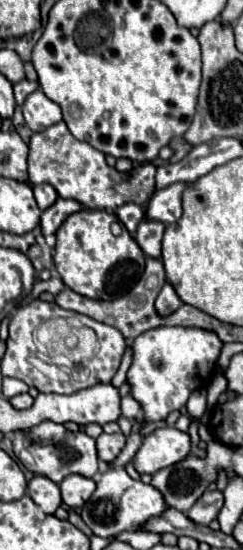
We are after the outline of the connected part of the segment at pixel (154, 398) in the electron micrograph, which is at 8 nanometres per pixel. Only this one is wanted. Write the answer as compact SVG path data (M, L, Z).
M155 327L133 339L133 361L127 369L127 383L133 399L143 407L143 417L135 419L123 451L111 463L113 467L123 467L133 459L143 441L141 429L145 423L165 419L169 411L181 409L193 391L205 389L211 383L221 347L223 343L215 331L203 331L199 327Z

